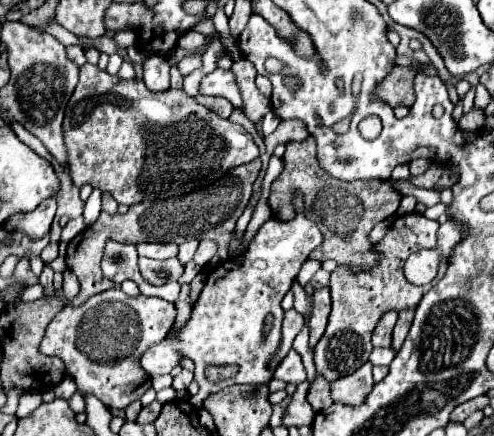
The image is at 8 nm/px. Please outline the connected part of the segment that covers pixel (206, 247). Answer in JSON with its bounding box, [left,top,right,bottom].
[194,242,218,266]

